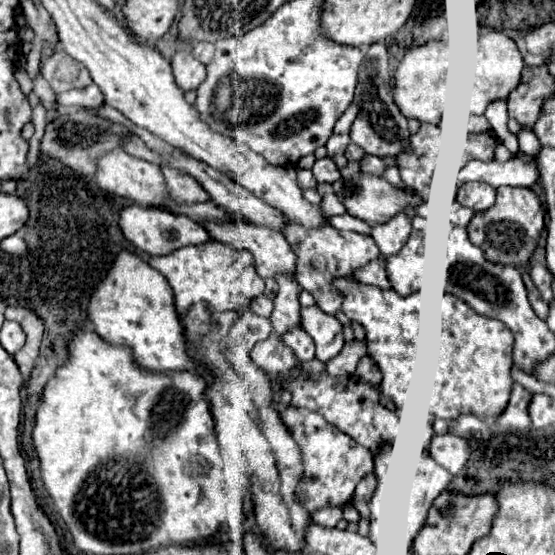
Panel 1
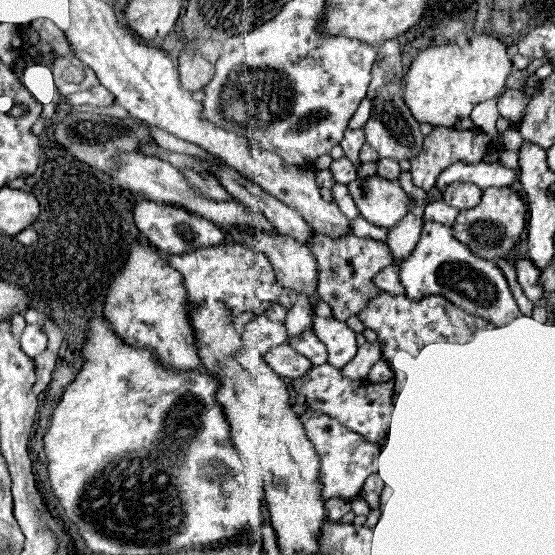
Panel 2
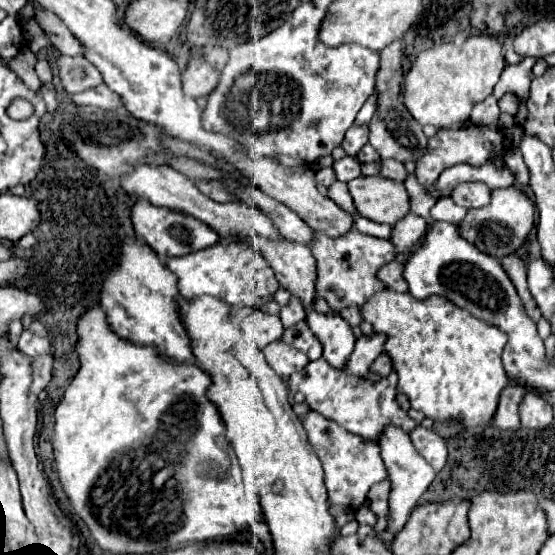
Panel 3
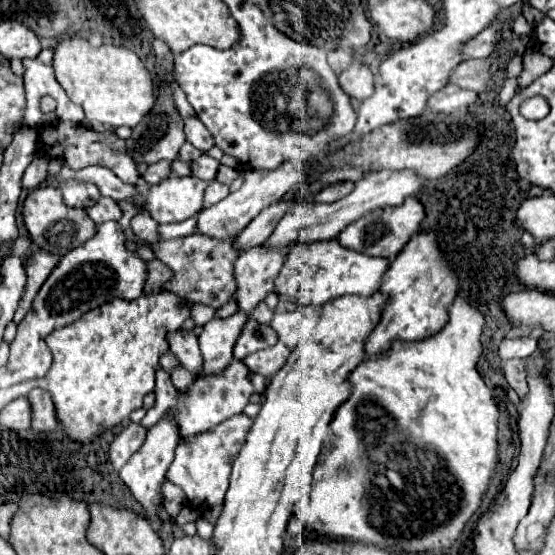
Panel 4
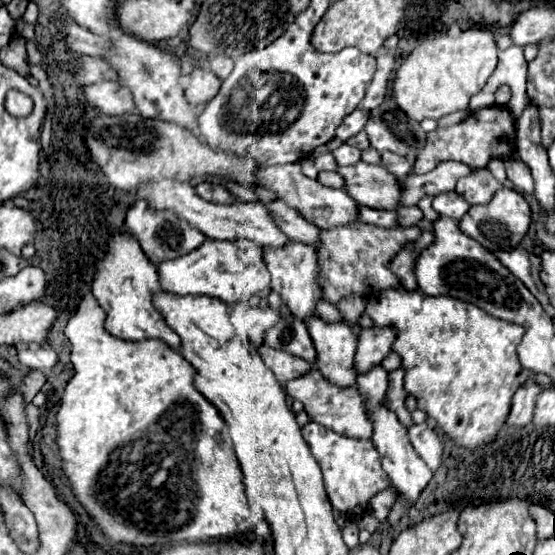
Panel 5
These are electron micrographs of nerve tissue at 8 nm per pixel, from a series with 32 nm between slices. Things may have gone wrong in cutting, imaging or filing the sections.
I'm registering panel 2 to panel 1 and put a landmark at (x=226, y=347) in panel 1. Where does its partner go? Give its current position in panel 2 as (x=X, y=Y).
(x=239, y=351)

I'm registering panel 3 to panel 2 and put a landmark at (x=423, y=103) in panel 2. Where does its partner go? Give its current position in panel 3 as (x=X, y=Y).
(x=424, y=104)

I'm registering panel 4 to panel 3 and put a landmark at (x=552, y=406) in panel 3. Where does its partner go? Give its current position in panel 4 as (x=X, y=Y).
(x=2, y=406)

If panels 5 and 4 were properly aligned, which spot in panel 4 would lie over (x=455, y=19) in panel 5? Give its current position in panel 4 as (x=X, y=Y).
(x=95, y=29)

